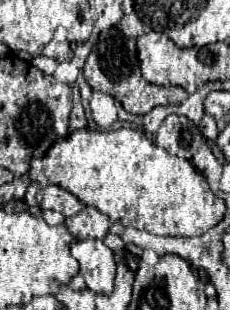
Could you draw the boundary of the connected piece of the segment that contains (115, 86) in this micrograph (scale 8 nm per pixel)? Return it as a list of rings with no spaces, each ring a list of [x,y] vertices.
[[[107,29],[99,33],[97,43],[85,61],[83,73],[87,77],[87,83],[93,87],[93,91],[103,91],[115,97],[123,105],[123,109],[133,115],[147,115],[147,111],[151,111],[157,105],[179,105],[187,99],[187,93],[183,87],[151,85],[139,75],[135,41],[123,37],[119,29]]]

